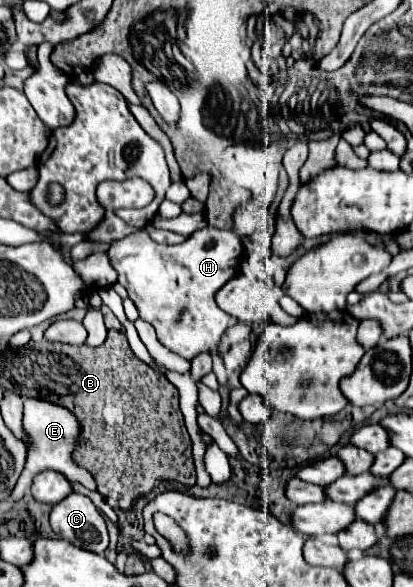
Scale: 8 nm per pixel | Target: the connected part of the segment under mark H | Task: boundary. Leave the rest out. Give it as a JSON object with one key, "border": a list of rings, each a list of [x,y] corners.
{"border":[[[242,204],[234,214],[232,230],[218,230],[218,228],[206,226],[194,232],[192,236],[188,236],[182,244],[174,244],[174,246],[158,244],[146,232],[130,234],[122,240],[110,242],[110,248],[106,254],[110,258],[112,268],[118,272],[118,282],[128,290],[128,296],[136,304],[140,318],[154,326],[158,342],[162,346],[166,346],[168,350],[172,350],[174,354],[186,360],[192,360],[200,352],[216,350],[220,336],[226,332],[226,328],[236,324],[236,318],[226,316],[218,308],[214,294],[224,286],[224,282],[236,276],[238,266],[240,266],[240,254],[242,254],[242,238],[252,236],[258,230],[260,222],[262,222],[262,214],[254,212],[252,208],[246,210],[246,206]]]}

